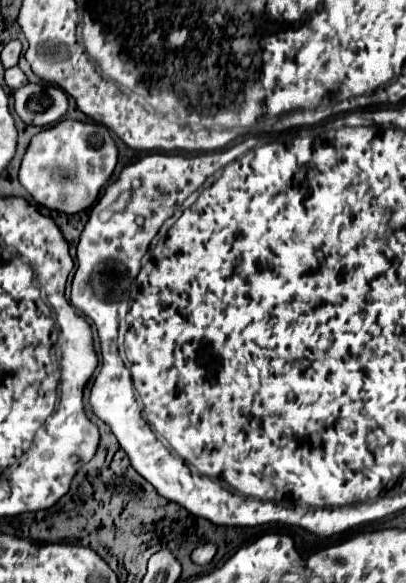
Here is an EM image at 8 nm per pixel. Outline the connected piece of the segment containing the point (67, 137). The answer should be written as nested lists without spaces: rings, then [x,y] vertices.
[[[63,119],[33,135],[19,169],[19,181],[27,193],[43,207],[61,213],[79,213],[91,207],[109,181],[117,163],[117,145],[107,127]]]

